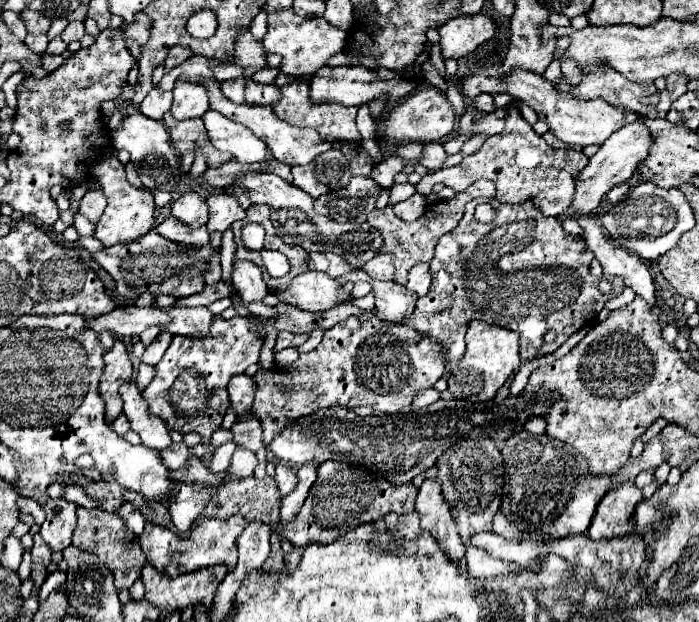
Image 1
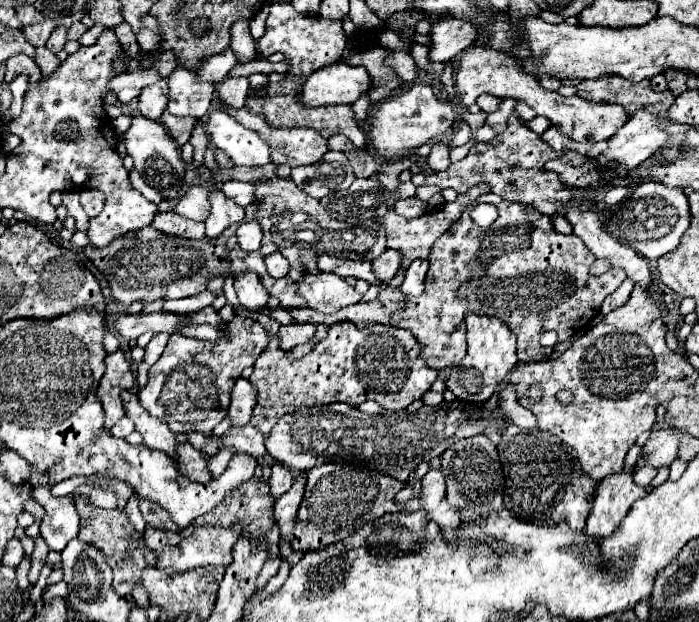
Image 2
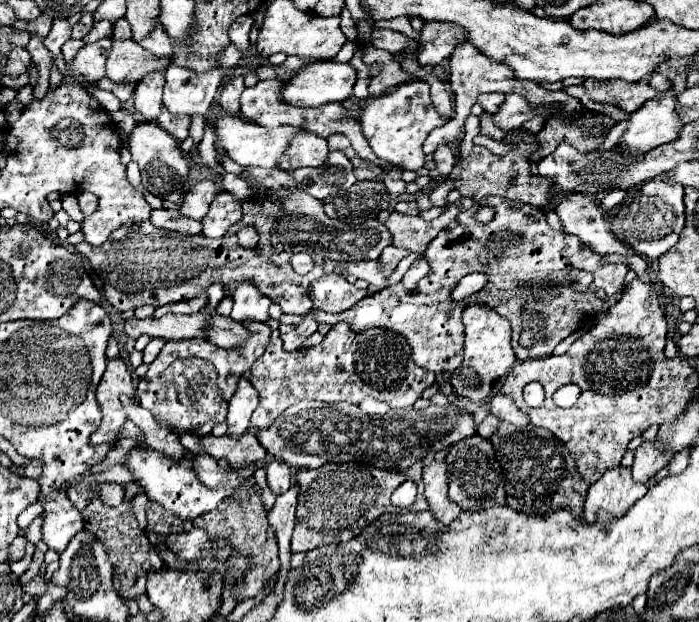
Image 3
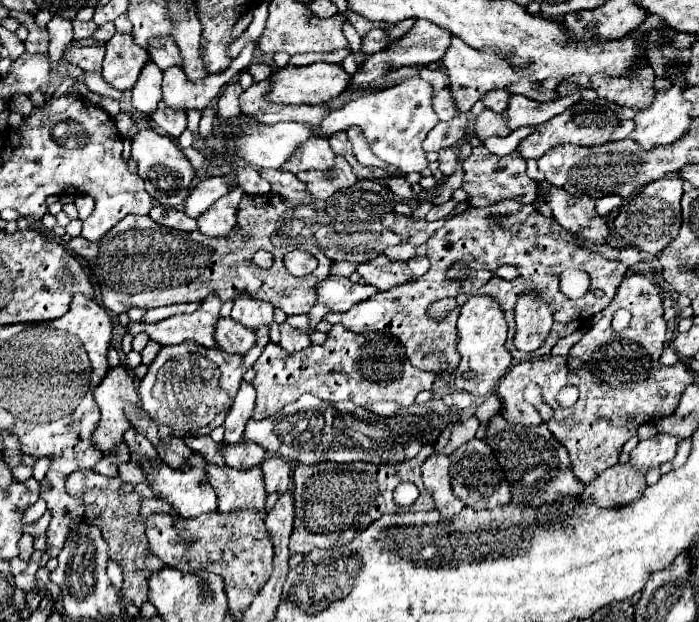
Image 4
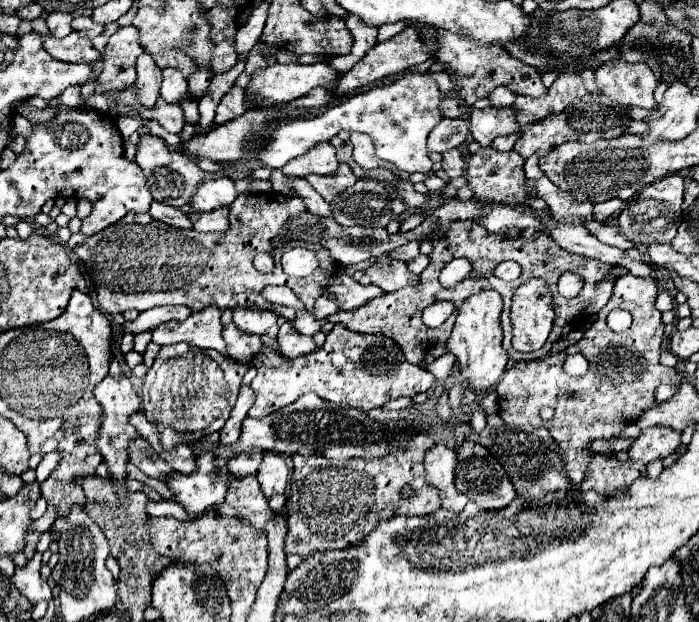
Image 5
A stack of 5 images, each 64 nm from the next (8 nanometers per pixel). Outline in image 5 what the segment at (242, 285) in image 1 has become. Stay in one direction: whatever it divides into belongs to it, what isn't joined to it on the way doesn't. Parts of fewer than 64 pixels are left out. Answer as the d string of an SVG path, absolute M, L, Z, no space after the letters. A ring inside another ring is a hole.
M238 308L234 312L234 324L238 326L238 330L246 332L246 334L266 334L274 324L276 324L278 316L274 312L244 312L244 308Z

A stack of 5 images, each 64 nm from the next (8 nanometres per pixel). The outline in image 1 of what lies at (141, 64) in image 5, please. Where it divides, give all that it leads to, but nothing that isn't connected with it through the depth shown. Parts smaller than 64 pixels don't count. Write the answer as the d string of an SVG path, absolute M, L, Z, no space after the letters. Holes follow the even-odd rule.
M154 86L146 98L140 104L140 112L152 120L162 120L164 112L168 112L172 106L172 94L166 90L160 90L158 86Z

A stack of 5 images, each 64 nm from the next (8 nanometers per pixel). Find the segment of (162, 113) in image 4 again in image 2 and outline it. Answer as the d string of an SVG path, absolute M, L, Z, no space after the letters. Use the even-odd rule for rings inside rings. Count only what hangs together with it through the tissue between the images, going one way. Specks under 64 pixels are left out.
M168 110L162 114L160 118L162 126L170 132L170 136L176 140L176 144L186 144L190 140L190 134L192 134L192 128L196 124L196 120L184 116L184 118L178 118L178 116L172 116Z

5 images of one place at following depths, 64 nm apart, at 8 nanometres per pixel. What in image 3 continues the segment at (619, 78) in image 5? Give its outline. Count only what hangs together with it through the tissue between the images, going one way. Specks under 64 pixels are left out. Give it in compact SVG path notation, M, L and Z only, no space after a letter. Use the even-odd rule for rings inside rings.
M650 74L638 82L626 80L586 80L584 88L594 102L614 104L626 112L636 112L644 102L660 98L660 94L648 84Z

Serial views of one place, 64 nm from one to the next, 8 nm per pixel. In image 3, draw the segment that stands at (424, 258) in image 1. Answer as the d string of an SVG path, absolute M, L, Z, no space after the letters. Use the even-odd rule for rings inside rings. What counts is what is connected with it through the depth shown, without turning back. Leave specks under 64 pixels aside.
M460 198L458 204L450 204L448 210L432 222L426 222L420 216L404 216L404 214L392 212L386 222L386 228L390 230L392 240L394 240L392 244L398 248L408 248L416 254L424 254L430 240L434 240L436 234L442 228L446 228L450 224L450 220L454 220L456 214L460 210L464 210L466 206L472 206L472 200Z

